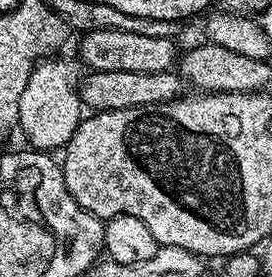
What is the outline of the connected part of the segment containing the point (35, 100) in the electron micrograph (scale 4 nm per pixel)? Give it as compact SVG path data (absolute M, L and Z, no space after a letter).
M43 59L28 75L28 87L20 95L20 111L17 128L31 141L38 151L65 150L72 139L76 127L84 120L84 106L79 93L80 73L77 73L66 61Z

